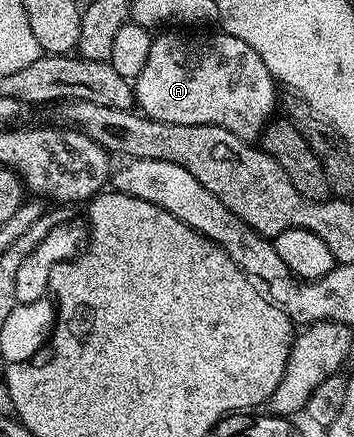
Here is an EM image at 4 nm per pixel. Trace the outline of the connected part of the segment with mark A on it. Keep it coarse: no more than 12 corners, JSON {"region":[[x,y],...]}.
{"region":[[162,32],[137,109],[257,143],[276,79],[225,32]]}

